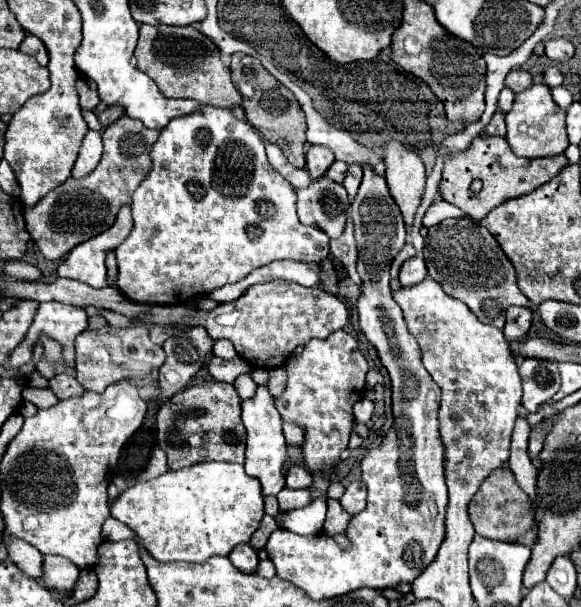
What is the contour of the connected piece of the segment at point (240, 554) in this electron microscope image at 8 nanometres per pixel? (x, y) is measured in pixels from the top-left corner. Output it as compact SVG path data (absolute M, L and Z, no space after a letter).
M243 544L243 546L237 546L231 554L229 554L229 560L233 562L233 566L245 574L251 574L255 572L257 564L259 564L259 558L257 558L257 552L249 546L249 544Z

